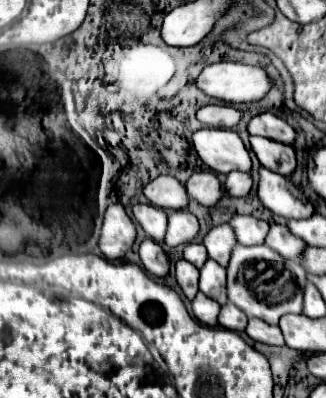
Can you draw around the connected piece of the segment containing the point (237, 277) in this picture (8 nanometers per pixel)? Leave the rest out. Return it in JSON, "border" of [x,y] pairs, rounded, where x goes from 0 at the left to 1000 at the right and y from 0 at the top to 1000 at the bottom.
{"border":[[[724,616],[699,666],[699,746],[761,796],[791,796],[828,817],[853,817],[877,786],[926,786],[926,741],[939,681],[914,656],[883,656],[816,616]]]}

